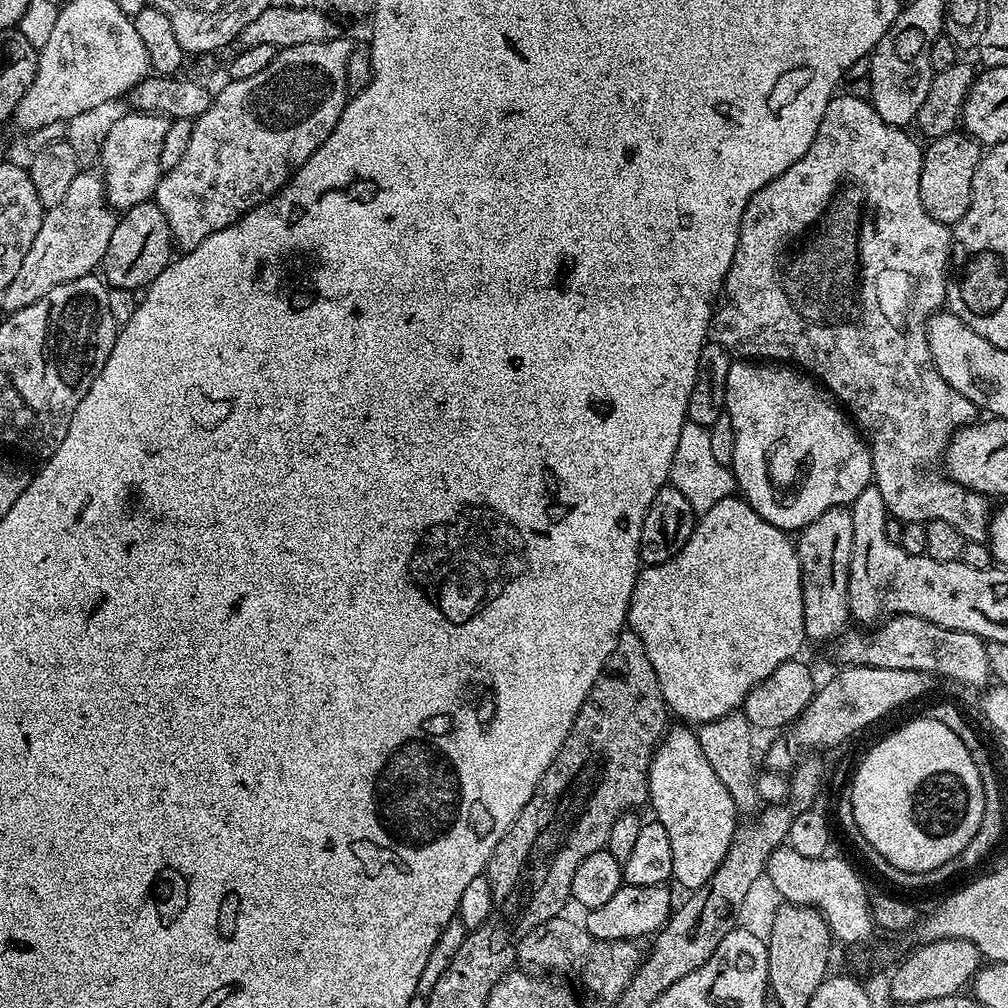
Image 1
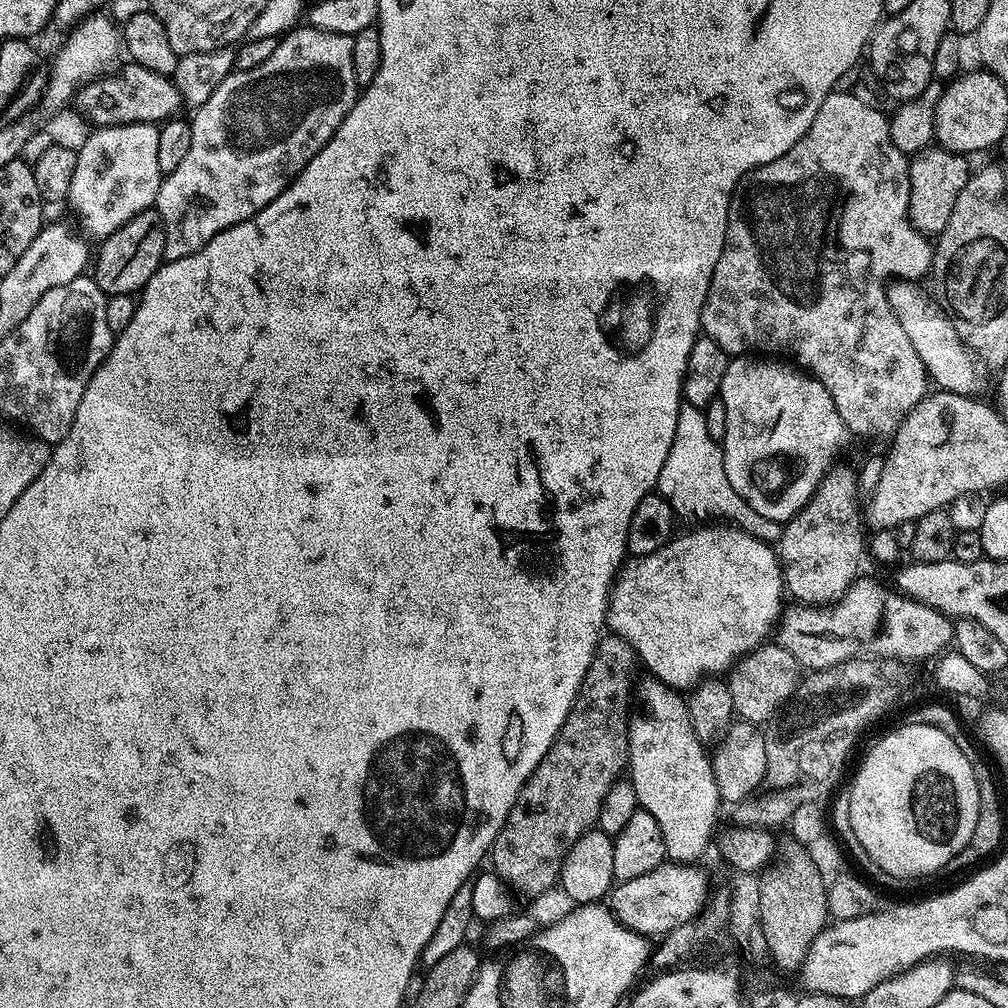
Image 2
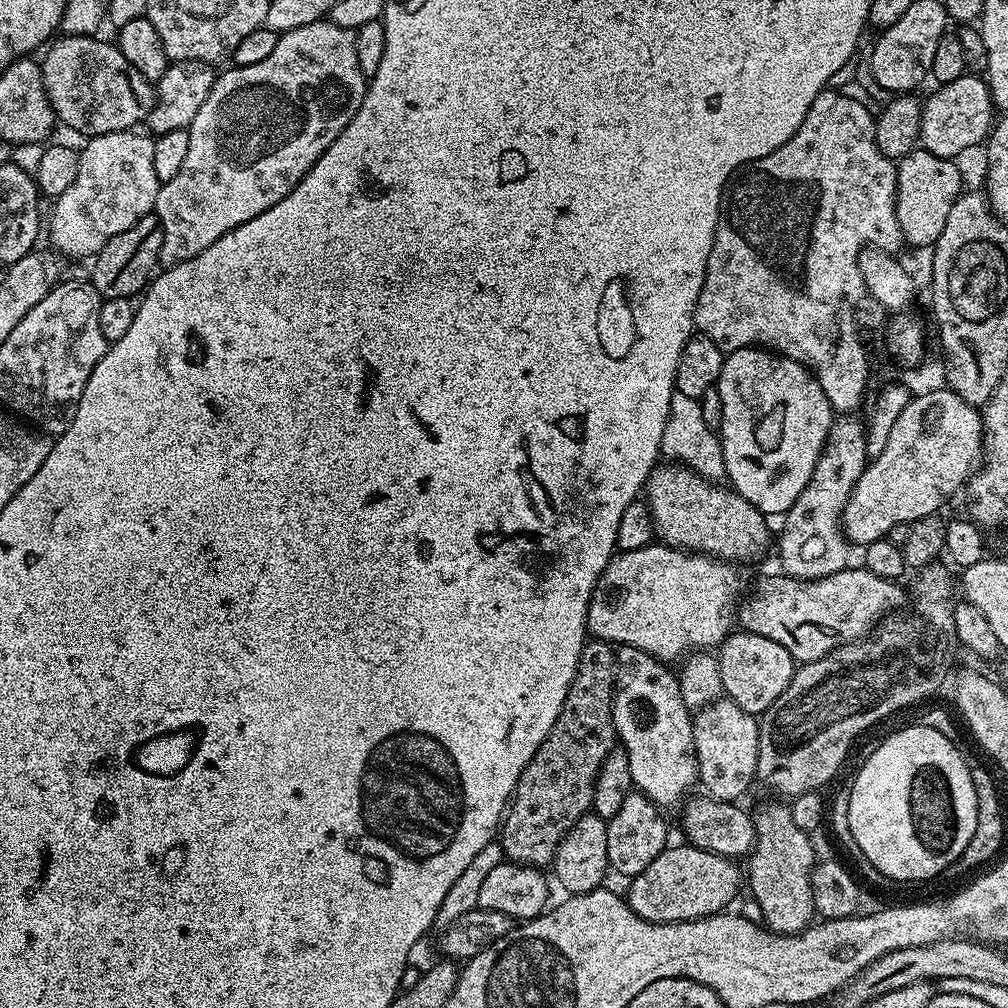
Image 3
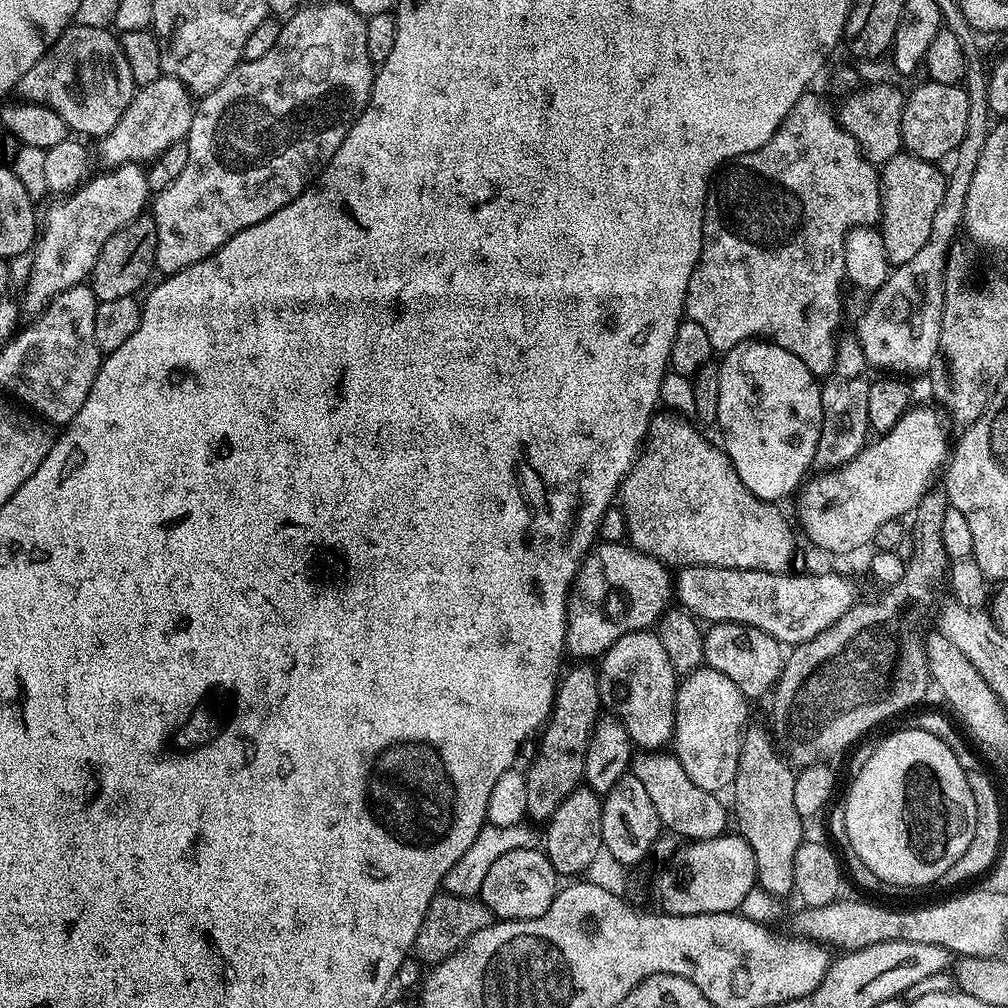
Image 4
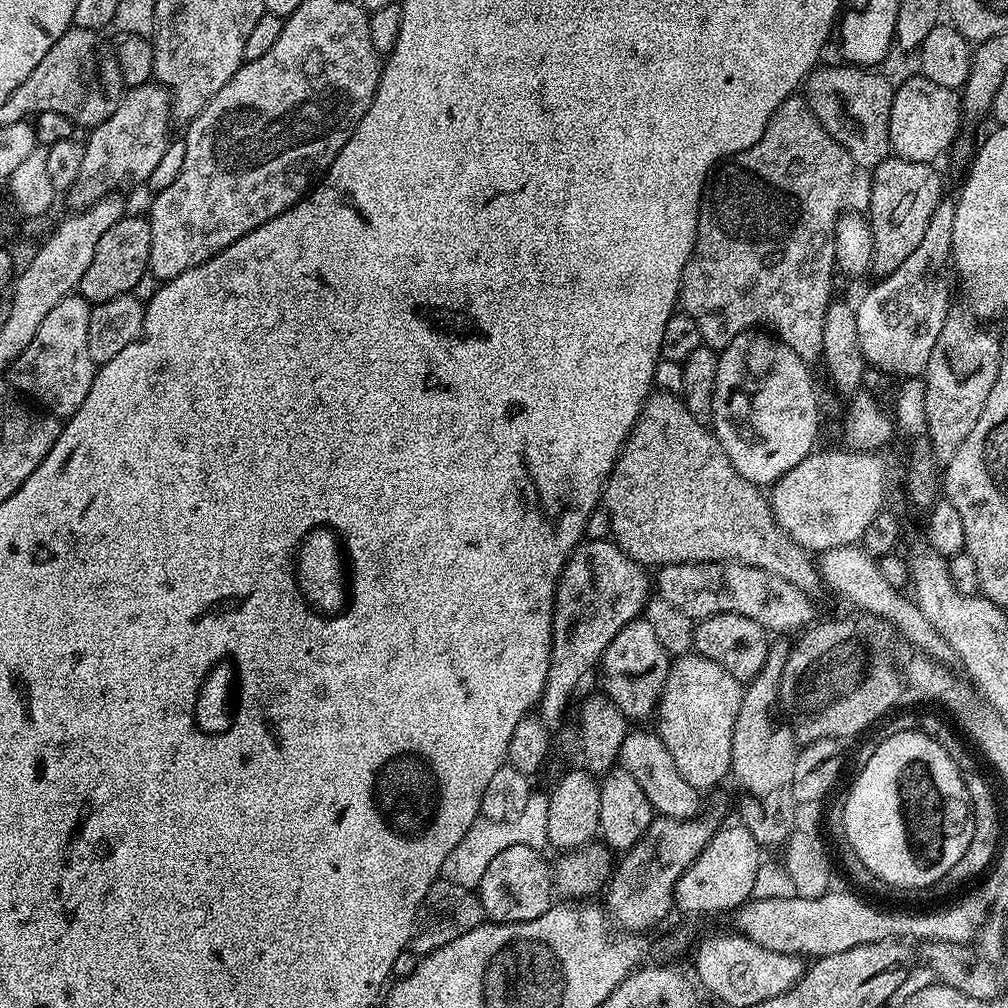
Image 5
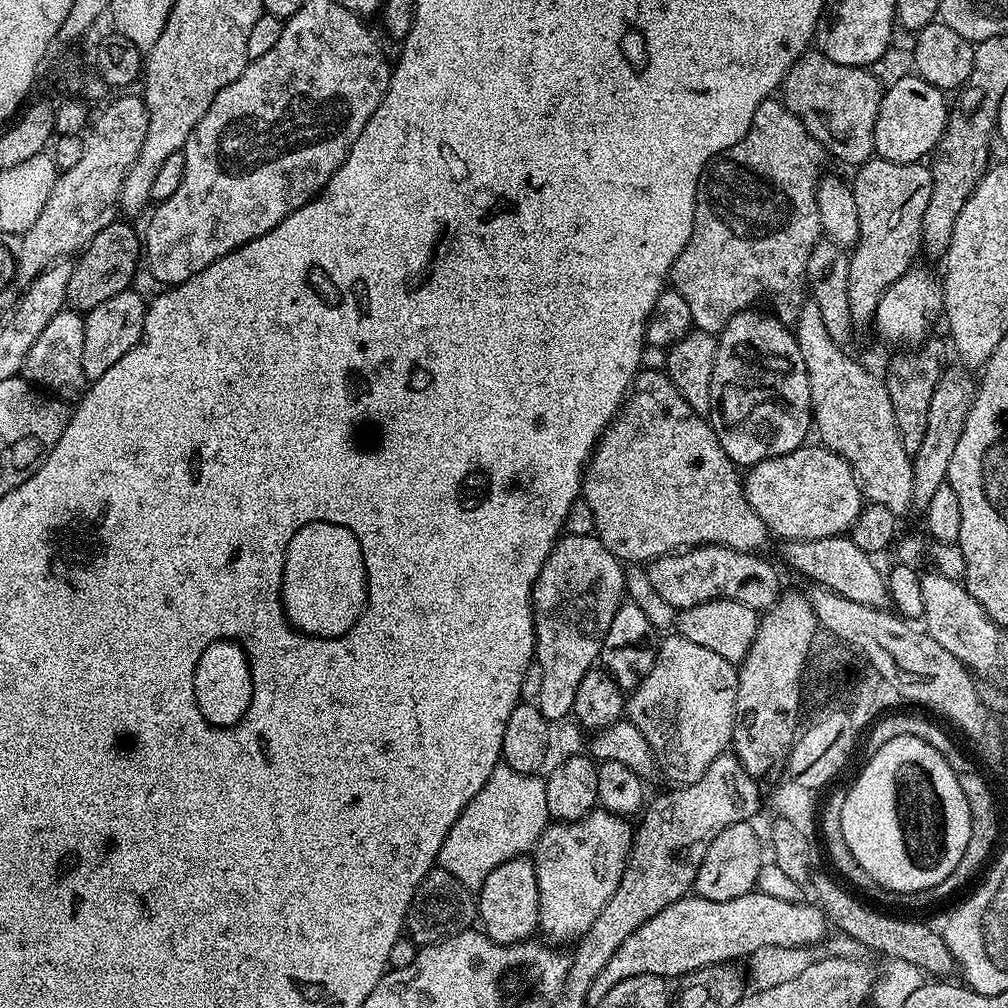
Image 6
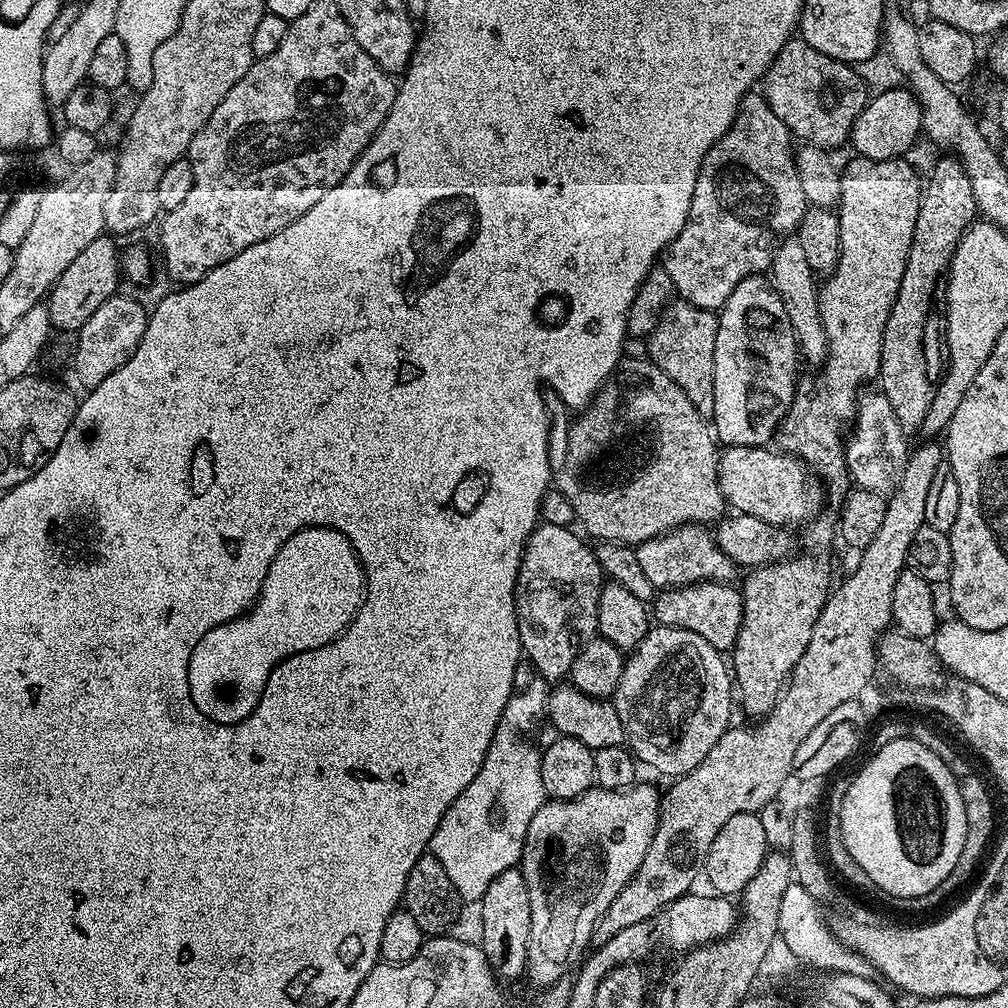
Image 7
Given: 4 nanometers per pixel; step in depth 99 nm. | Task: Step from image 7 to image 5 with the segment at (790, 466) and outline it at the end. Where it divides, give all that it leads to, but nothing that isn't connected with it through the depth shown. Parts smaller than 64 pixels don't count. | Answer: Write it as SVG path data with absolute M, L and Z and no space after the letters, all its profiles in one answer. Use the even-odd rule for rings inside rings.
M832 448L829 452L812 451L794 466L794 470L786 470L786 474L782 474L782 478L770 488L772 513L778 526L782 526L787 536L809 554L834 550L838 546L859 545L862 534L866 534L866 526L870 526L870 521L886 508L884 495L888 492L888 464L880 457L883 455L879 451L858 452L840 448Z

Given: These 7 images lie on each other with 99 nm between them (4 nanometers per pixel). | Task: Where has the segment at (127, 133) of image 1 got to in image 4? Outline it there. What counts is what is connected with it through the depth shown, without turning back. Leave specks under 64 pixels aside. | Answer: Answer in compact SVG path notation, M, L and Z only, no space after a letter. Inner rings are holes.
M117 164L107 169L101 176L93 175L84 181L75 192L65 195L48 213L42 216L42 231L35 245L36 257L32 260L32 269L28 272L28 290L22 304L32 314L43 312L44 307L56 297L59 292L75 284L85 283L91 277L94 266L98 262L98 254L102 246L118 230L131 224L137 216L149 207L150 193L148 191L148 173L139 164Z

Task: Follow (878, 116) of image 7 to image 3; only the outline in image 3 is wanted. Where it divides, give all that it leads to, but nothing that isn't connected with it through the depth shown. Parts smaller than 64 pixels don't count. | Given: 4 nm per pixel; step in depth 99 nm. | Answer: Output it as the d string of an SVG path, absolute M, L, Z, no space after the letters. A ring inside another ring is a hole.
M965 74L954 78L954 82L939 85L935 90L937 92L922 104L920 144L924 149L951 160L969 146L984 144L994 123L994 105L987 79L980 74Z

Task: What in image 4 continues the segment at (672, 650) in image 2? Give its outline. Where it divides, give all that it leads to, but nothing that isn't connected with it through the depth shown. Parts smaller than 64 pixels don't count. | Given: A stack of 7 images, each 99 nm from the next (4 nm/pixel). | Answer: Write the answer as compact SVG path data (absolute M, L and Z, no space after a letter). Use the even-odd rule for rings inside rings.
M628 542L597 543L580 565L568 595L568 625L564 639L567 655L576 656L572 658L603 656L618 638L651 629L673 600L674 576L669 565L639 552Z

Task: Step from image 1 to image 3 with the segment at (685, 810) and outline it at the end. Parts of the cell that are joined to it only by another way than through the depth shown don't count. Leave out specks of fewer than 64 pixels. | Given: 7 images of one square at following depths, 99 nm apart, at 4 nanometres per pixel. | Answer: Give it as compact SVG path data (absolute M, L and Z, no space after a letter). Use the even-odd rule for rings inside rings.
M616 648L612 717L618 744L630 758L635 791L644 793L664 810L674 807L680 799L683 801L693 791L691 788L697 787L700 774L694 750L693 717L686 702L682 702L679 675L668 668L671 667L665 661L646 654L646 650Z

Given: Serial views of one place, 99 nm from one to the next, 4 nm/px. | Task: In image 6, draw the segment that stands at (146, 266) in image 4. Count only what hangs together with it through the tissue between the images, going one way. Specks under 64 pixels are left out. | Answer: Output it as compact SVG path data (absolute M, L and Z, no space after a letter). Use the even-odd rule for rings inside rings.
M117 222L98 230L98 234L87 248L79 253L78 259L71 265L72 273L68 279L67 303L75 311L81 314L90 313L108 298L113 298L116 294L122 294L133 287L132 279L136 276L136 263L142 260L142 236L139 231L135 232L128 224Z

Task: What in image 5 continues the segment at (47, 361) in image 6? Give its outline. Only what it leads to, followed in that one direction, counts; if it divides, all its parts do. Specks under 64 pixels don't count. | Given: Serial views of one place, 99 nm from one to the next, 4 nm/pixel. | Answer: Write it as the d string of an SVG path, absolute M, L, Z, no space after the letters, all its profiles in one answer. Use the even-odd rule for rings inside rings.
M79 294L62 298L62 302L42 318L42 326L38 326L38 334L34 334L30 346L8 365L6 379L17 393L57 418L75 414L86 394L90 394L90 386L96 377L98 365L91 360L87 345L92 310L93 305Z

